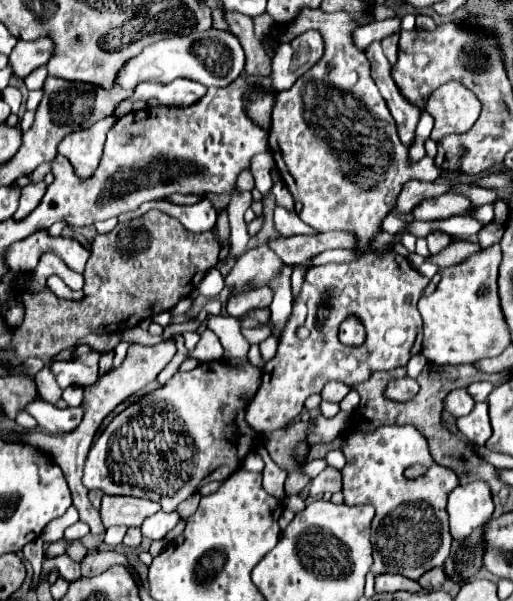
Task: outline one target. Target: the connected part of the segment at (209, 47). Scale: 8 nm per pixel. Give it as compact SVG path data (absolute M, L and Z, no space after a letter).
M210 29L204 33L190 33L186 37L172 37L152 47L146 47L136 59L130 59L118 73L118 83L124 89L134 89L142 81L170 83L176 77L198 81L206 87L226 87L244 69L244 51L240 41L230 31Z

